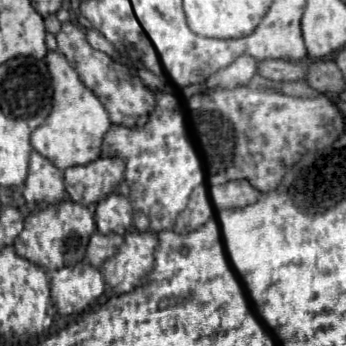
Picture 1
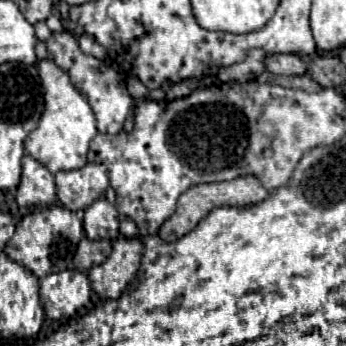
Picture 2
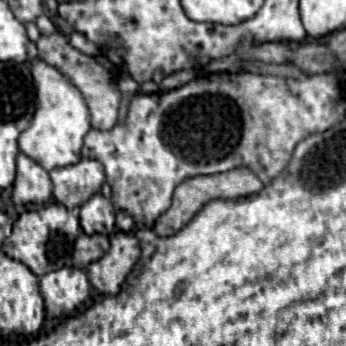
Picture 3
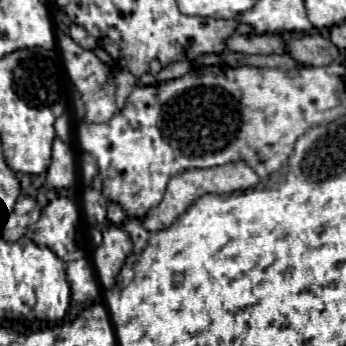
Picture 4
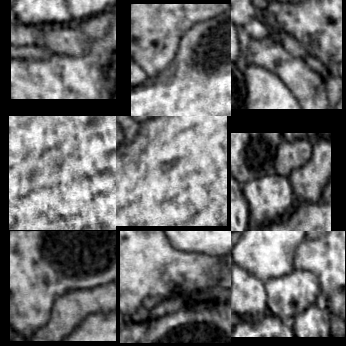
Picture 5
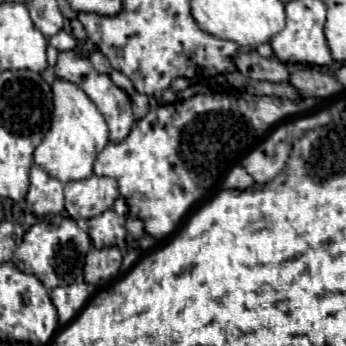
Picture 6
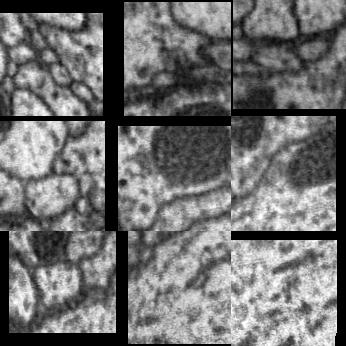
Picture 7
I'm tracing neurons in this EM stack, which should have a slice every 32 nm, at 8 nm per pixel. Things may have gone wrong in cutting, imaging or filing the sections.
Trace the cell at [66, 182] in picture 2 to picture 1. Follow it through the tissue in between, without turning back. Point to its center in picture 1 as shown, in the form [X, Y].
[91, 182]

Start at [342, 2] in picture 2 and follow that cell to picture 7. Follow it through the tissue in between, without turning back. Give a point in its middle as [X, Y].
[320, 9]

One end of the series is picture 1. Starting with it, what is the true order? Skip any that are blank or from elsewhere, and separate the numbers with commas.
1, 2, 3, 4, 5, 6, 7

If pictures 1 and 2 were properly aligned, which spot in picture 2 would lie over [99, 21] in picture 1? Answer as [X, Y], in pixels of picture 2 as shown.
[92, 25]

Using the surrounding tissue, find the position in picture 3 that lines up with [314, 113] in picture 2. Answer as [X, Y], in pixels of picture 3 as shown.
[306, 101]

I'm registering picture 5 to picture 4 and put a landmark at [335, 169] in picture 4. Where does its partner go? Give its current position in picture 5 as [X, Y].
[220, 65]

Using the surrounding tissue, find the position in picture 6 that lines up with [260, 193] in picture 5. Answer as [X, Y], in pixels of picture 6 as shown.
[68, 301]

